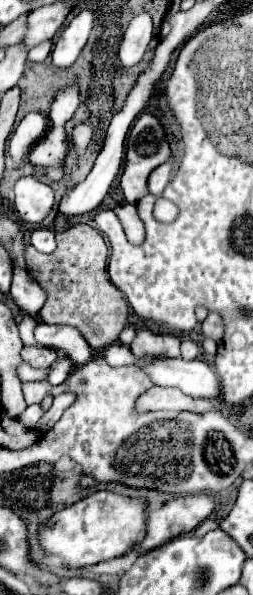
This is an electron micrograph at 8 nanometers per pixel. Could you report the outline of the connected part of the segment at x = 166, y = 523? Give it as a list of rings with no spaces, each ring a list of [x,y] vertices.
[[[187,494],[165,502],[163,508],[149,512],[147,538],[135,552],[147,552],[161,544],[171,542],[181,534],[189,534],[215,510],[215,498],[211,494]]]

